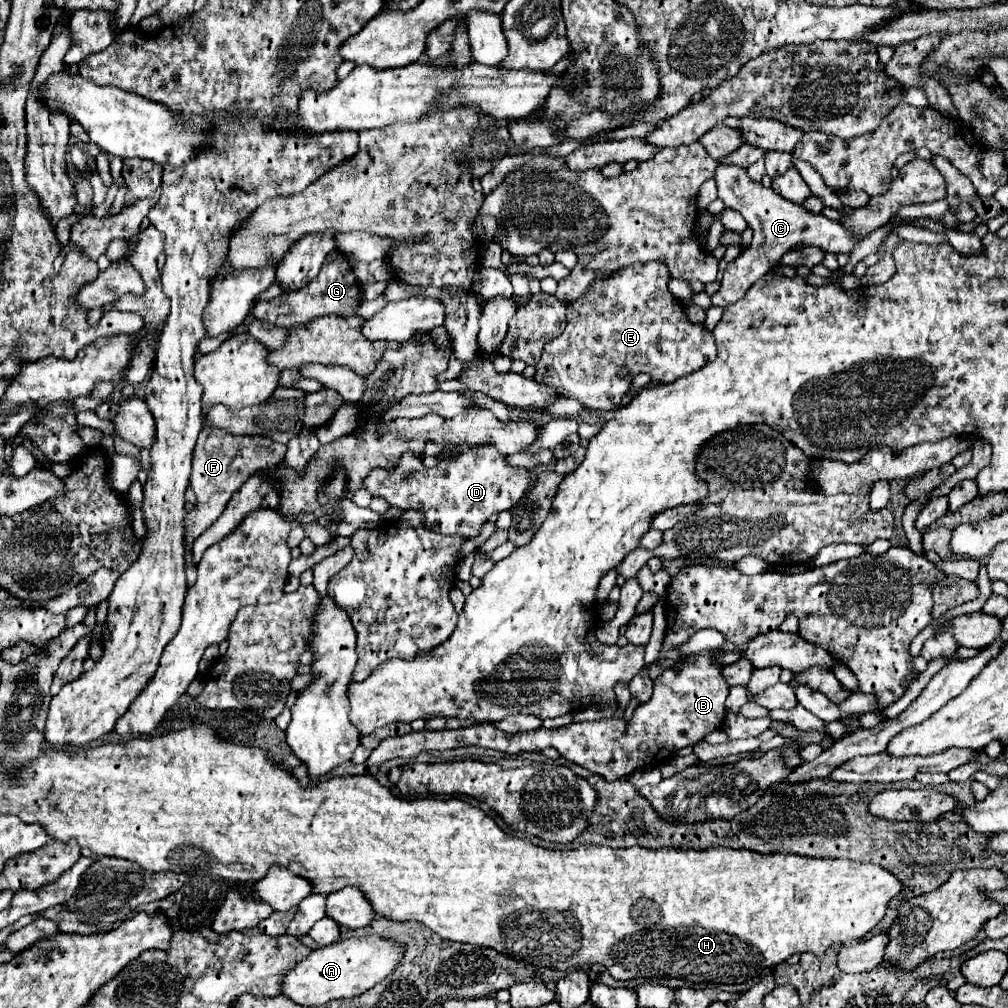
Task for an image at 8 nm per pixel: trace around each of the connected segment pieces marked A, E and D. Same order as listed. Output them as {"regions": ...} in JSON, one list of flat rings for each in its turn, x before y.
{"regions":[[[380,935,340,939,332,945,312,951,306,959,302,959,300,965,296,965,284,977,282,993,288,995,292,1001,306,1007,318,1007,334,999,358,997,364,991,372,989,382,979,386,979,388,975,392,975,392,971,400,967,404,955,406,955,406,949,396,939,388,939]],[[636,263,626,267,626,271,612,275,608,283,600,283,596,291,588,291,588,295,582,295,576,303,570,303,566,309,566,331,546,343,536,365,534,379,554,385,564,397,580,401,590,411,608,413,616,411,624,403,624,397,632,389,634,377,640,373,646,373,654,383,664,385,712,363,712,359,716,359,716,343,712,333,702,323,688,321,684,305,668,293,668,279,670,275,664,263]],[[462,443,462,451,456,457,440,461,436,467,426,469,422,465,422,457,416,455,414,451,404,451,398,465,394,469,384,469,384,467,374,467,368,477,364,479,364,489,370,491,372,497,382,497,388,505,398,505,400,509,408,511,420,511,424,515,424,525,436,533,442,535,462,535,466,539,474,539,482,533,484,523,502,511,512,509,524,493,534,485,534,475,526,467,512,467,506,461,508,457,502,455,496,447,484,443,484,445,470,445]]]}

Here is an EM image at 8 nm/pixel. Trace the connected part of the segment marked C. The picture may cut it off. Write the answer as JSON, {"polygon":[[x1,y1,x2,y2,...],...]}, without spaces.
{"polygon":[[720,163,716,167,714,181,718,187,718,197,724,201,726,207,742,213,748,227,754,229,754,239,750,247,744,253,740,253,738,259,728,263,724,277,720,281,720,289,718,293,712,295,712,307,728,307,740,301,748,293,748,287,752,287,766,271,770,271,780,259,780,255,790,251,794,245,796,247,820,247,822,251,828,251,834,255,852,253,852,249,858,245,858,237,850,229,840,225,840,221,814,215,806,211,802,205,796,205,780,197,770,187,764,187,762,183,752,181,744,167]]}

